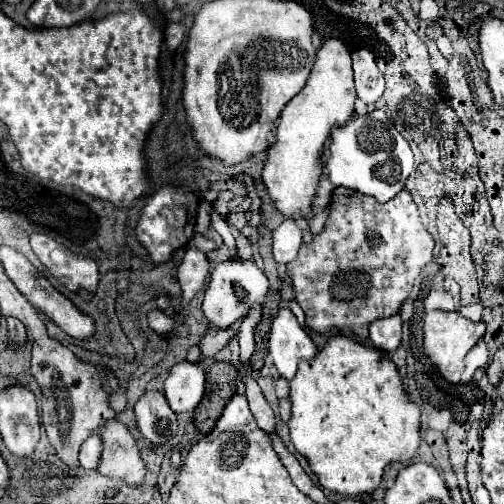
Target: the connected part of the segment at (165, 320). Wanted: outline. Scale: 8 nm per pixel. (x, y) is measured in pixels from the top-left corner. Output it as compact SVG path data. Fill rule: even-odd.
M159 309L148 312L149 328L155 333L164 336L174 328L174 320Z

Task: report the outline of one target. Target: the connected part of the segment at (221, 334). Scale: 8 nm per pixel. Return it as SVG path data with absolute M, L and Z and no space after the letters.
M215 329L215 331L209 331L203 339L201 339L201 351L203 351L203 357L199 363L203 363L207 357L213 357L217 351L221 351L233 337L235 337L237 331L233 329Z

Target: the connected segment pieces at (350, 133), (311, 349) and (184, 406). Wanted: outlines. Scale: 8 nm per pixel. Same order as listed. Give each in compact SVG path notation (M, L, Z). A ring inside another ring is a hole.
M375 111L369 117L353 117L345 127L333 129L329 151L331 157L325 163L329 181L335 187L347 187L371 195L379 203L387 203L403 191L405 181L413 171L413 153L409 143L389 123L383 111Z
M289 307L279 309L277 317L271 323L269 333L269 355L281 377L293 379L297 363L303 359L313 359L317 347L307 331L299 325L297 317Z
M181 361L165 379L165 399L175 413L193 411L205 393L205 369L199 363Z

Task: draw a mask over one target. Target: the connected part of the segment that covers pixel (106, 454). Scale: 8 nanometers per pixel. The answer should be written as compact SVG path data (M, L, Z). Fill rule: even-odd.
M111 419L99 433L103 437L99 473L109 479L119 479L129 487L141 487L147 467L131 431L117 419Z

